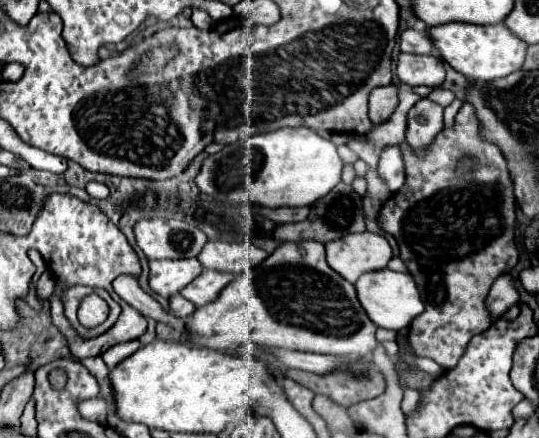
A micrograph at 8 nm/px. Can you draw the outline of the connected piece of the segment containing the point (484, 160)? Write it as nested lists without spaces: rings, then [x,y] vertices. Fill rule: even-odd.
[[[463,103],[455,117],[455,125],[451,129],[443,129],[427,149],[419,151],[417,157],[409,157],[409,145],[405,141],[399,147],[405,161],[405,185],[385,201],[379,225],[395,237],[401,259],[415,277],[425,303],[425,311],[415,317],[409,329],[409,343],[415,355],[429,357],[445,369],[453,369],[463,357],[471,337],[489,329],[491,319],[485,309],[485,297],[495,279],[511,271],[519,257],[515,247],[517,213],[513,181],[507,175],[507,161],[501,149],[495,143],[483,141],[479,119],[475,119],[475,107],[471,107],[471,103]],[[463,155],[479,159],[481,165],[469,173],[461,173],[457,165]]]

